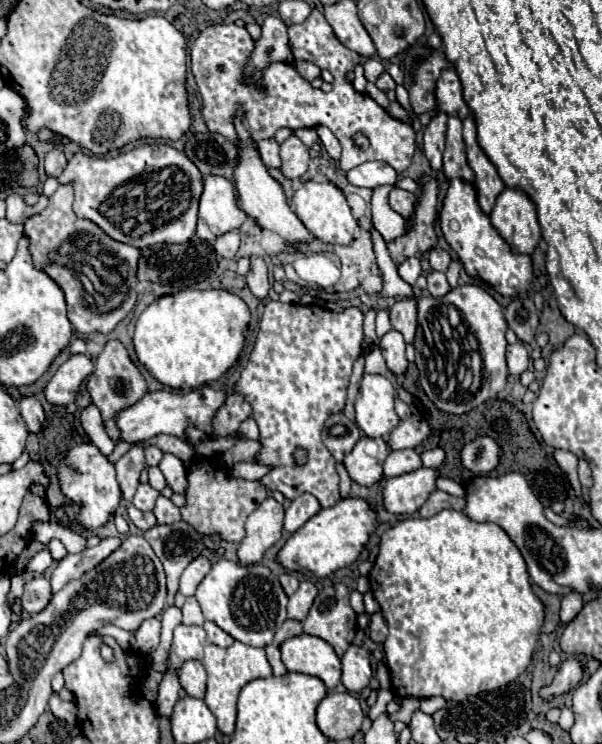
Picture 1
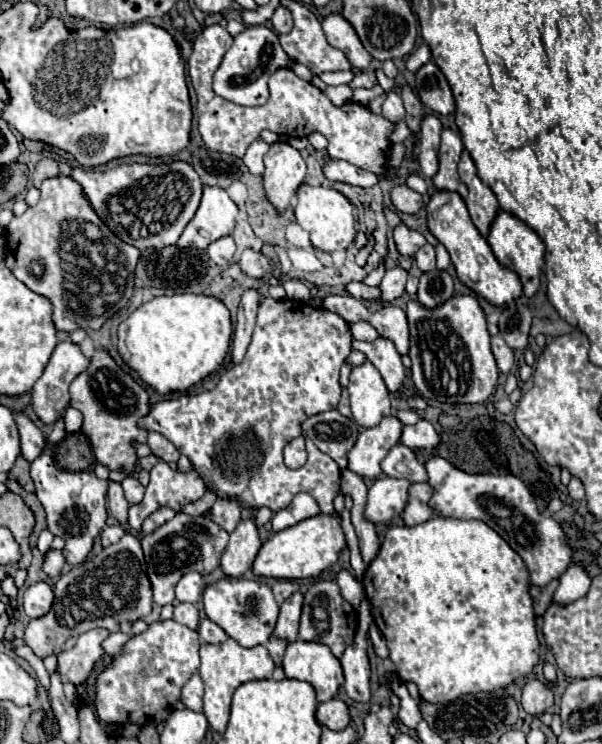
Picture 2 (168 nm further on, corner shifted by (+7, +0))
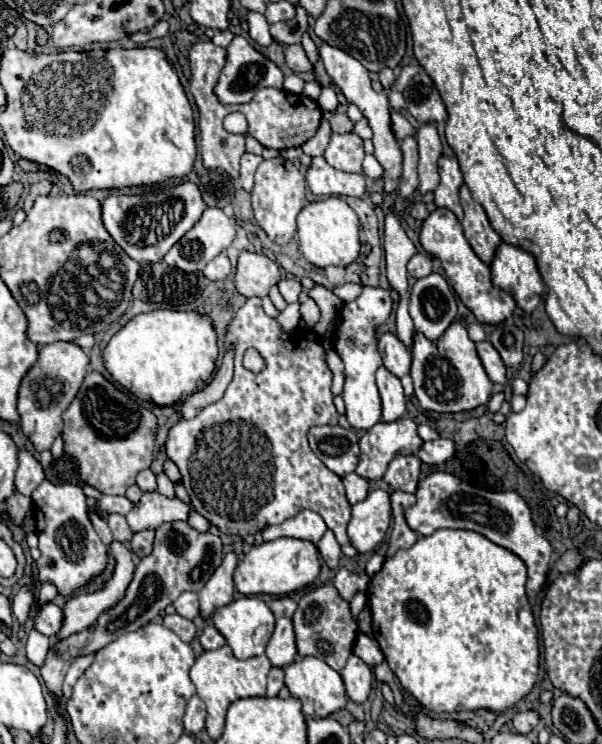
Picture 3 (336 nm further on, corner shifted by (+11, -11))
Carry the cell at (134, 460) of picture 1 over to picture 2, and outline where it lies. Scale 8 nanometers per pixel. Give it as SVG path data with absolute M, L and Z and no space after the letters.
M109 482L107 506L109 506L109 512L111 512L121 524L127 524L127 510L129 510L129 504L127 504L123 492L121 492L121 484Z

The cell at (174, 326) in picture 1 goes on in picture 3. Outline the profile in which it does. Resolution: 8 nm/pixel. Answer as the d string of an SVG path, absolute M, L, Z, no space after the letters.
M157 309L133 317L117 331L103 351L105 367L111 377L143 401L173 405L203 389L213 375L219 355L217 333L209 315L195 311Z

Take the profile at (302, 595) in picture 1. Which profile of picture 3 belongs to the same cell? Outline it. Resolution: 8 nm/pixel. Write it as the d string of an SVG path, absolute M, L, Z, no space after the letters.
M279 617L275 623L275 631L267 643L265 655L275 667L285 667L293 663L297 657L295 649L295 633L293 633L293 621L289 617Z

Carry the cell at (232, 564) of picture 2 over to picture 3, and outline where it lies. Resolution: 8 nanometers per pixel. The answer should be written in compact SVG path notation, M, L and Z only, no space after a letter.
M229 551L223 559L223 563L217 567L217 571L211 575L211 579L205 583L205 587L199 591L201 599L201 615L211 617L213 609L223 607L233 601L235 593L235 583L233 583L233 573L239 563L239 555L235 551Z

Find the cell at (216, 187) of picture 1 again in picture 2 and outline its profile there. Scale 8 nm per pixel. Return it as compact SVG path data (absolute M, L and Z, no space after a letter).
M205 186L199 210L187 224L177 246L179 248L199 248L205 250L211 242L229 236L235 228L237 206L223 188Z

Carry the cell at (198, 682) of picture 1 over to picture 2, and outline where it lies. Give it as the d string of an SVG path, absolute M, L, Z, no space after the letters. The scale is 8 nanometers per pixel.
M193 674L189 682L183 686L181 702L185 704L185 708L193 712L203 712L203 680L199 674Z

